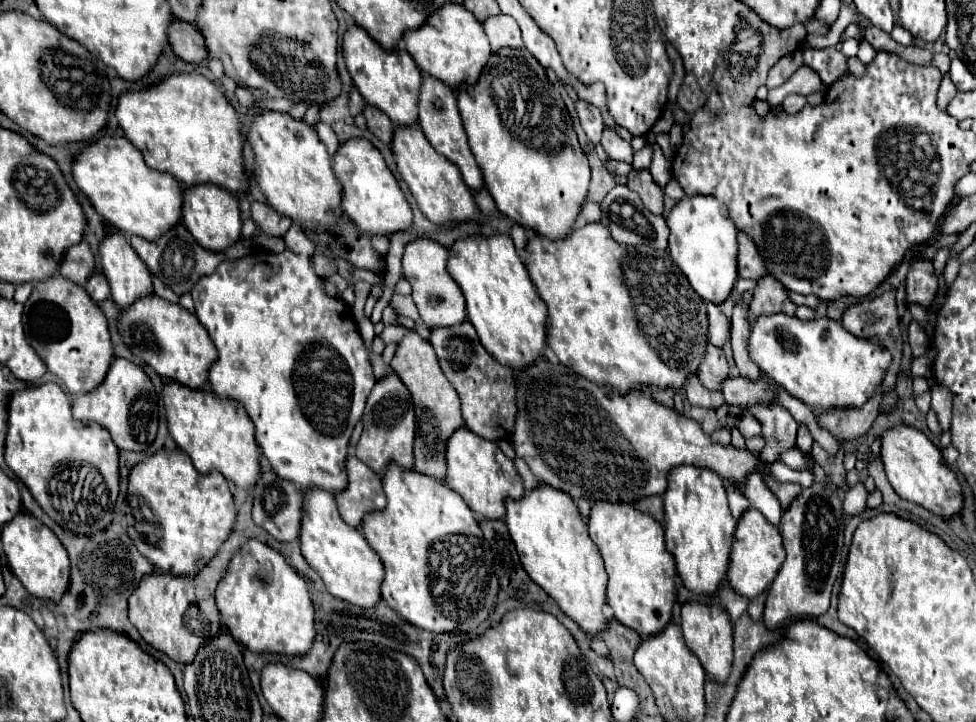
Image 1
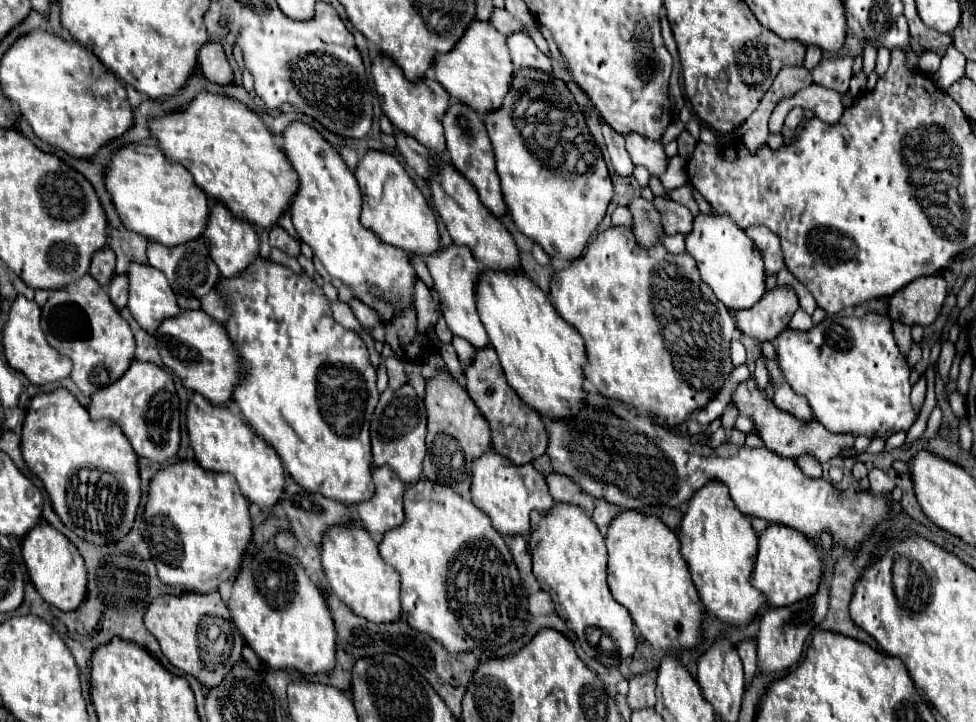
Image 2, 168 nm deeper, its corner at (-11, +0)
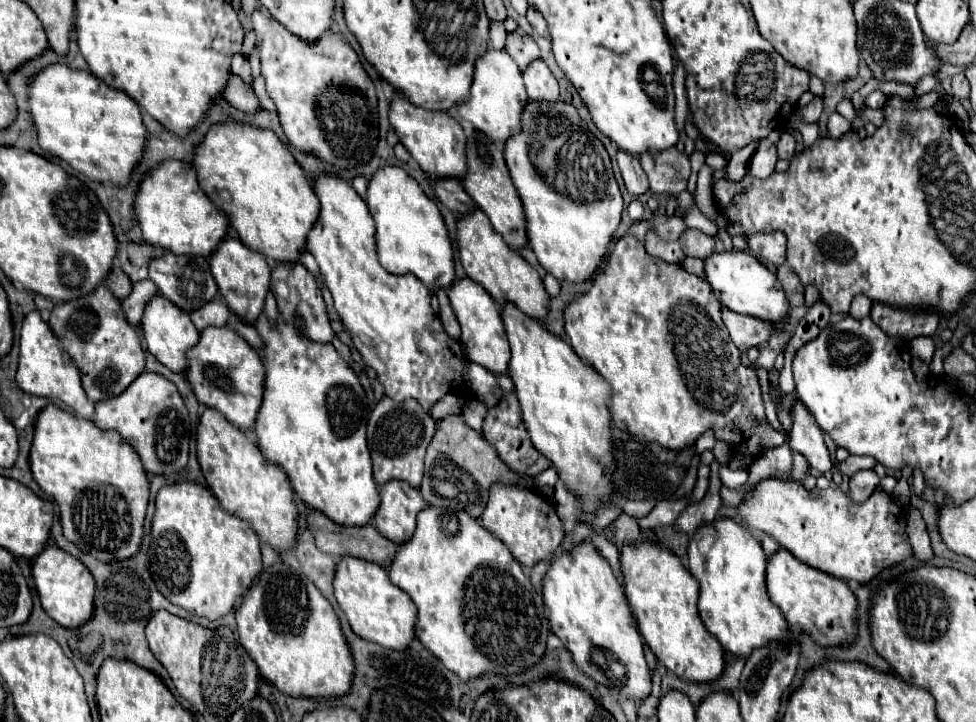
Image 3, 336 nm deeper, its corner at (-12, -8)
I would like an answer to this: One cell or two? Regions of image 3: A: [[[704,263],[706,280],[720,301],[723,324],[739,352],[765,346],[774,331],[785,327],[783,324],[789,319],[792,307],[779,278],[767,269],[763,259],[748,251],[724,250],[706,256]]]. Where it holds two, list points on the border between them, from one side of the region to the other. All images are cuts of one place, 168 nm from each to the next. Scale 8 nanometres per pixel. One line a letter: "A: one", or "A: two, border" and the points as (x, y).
A: two, border (720, 304), (726, 305), (734, 312), (749, 314), (767, 321), (774, 330)

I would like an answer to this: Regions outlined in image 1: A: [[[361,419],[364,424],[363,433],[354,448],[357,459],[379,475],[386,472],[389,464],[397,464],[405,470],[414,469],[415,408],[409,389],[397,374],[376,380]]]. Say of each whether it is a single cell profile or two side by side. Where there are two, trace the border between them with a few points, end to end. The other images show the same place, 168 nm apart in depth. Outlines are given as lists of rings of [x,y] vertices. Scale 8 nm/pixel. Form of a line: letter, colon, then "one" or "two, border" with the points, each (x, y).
A: one

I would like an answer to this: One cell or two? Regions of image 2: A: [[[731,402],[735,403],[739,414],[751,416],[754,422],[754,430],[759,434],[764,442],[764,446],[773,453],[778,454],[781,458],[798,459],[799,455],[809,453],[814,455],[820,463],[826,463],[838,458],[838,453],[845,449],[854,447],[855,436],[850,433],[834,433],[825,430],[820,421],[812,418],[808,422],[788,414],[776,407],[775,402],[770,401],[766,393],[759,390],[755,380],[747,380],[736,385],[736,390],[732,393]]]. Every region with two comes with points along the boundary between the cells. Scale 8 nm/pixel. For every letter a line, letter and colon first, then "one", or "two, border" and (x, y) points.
A: one

